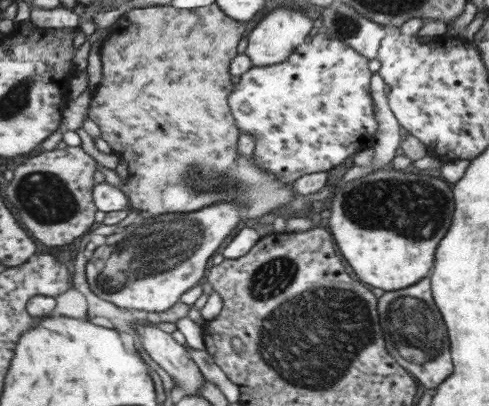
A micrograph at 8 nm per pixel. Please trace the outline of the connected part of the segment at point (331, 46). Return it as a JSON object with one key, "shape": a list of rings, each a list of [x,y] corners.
{"shape":[[[317,30],[316,34],[311,36],[311,39],[307,39],[305,43],[295,47],[294,53],[291,53],[281,63],[263,67],[252,66],[245,73],[242,73],[239,79],[237,79],[237,83],[235,83],[233,93],[229,95],[229,106],[233,112],[233,117],[235,118],[235,123],[239,131],[253,136],[254,148],[251,156],[255,160],[257,168],[261,168],[261,170],[267,171],[267,174],[275,176],[275,180],[280,185],[284,185],[287,182],[293,183],[308,174],[318,172],[327,173],[331,168],[343,163],[345,159],[353,156],[359,150],[366,150],[373,147],[373,143],[375,143],[373,133],[375,133],[378,125],[374,111],[371,109],[371,97],[369,97],[369,77],[371,76],[372,73],[367,71],[366,56],[360,55],[360,53],[355,51],[354,48],[346,44],[343,40],[328,38],[325,30]]]}

